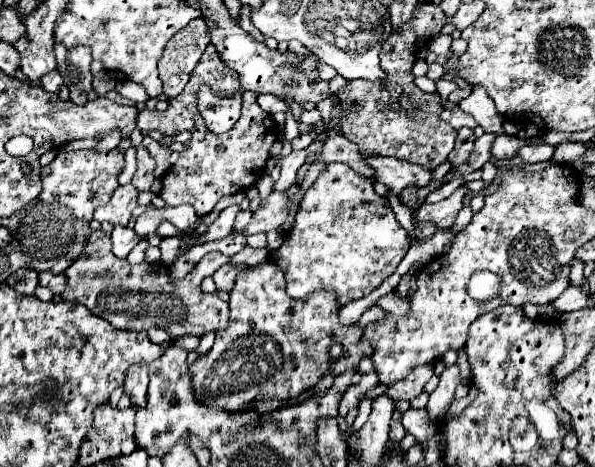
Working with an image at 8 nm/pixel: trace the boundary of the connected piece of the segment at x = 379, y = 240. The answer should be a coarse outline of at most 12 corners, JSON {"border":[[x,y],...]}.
{"border":[[346,164],[308,188],[270,260],[340,304],[392,276],[408,234]]}

